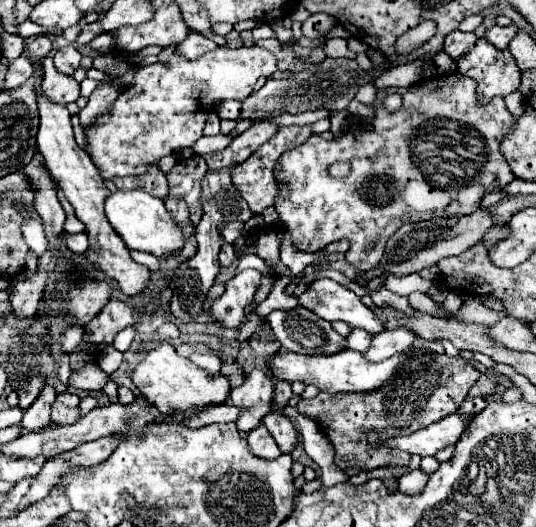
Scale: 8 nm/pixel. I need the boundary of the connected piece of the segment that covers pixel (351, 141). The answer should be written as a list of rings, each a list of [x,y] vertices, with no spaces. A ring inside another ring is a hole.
[[[460,73],[432,77],[432,79],[428,79],[428,81],[420,81],[420,83],[414,83],[412,87],[404,87],[404,89],[396,89],[396,87],[380,89],[378,95],[376,95],[374,131],[364,131],[364,129],[352,127],[352,129],[350,129],[348,133],[344,133],[344,137],[338,139],[338,141],[336,141],[336,139],[324,141],[320,135],[314,133],[306,143],[302,143],[300,147],[296,147],[296,149],[292,149],[292,151],[286,151],[286,153],[280,157],[280,161],[278,161],[278,173],[276,173],[276,169],[274,169],[274,183],[276,183],[276,185],[286,183],[288,189],[290,189],[290,193],[288,193],[288,195],[282,195],[282,189],[278,187],[278,193],[276,193],[276,197],[274,197],[274,207],[276,207],[276,213],[278,213],[278,227],[272,229],[270,225],[266,225],[266,227],[260,227],[260,231],[254,229],[252,235],[246,239],[246,243],[242,245],[242,251],[240,251],[240,253],[242,253],[242,255],[244,255],[244,253],[258,255],[260,259],[266,261],[266,265],[268,265],[272,271],[276,269],[276,273],[280,273],[280,271],[284,271],[284,263],[280,261],[282,231],[290,235],[292,245],[294,245],[298,251],[302,251],[302,253],[316,253],[316,251],[324,249],[326,245],[330,245],[332,241],[338,241],[338,239],[344,239],[344,237],[346,237],[346,239],[350,239],[350,243],[352,243],[352,247],[350,247],[350,251],[348,251],[348,255],[346,255],[346,261],[352,263],[352,265],[354,265],[356,269],[360,269],[360,271],[370,271],[372,267],[376,267],[376,263],[380,261],[380,255],[382,255],[382,253],[378,253],[376,249],[374,249],[374,251],[366,251],[366,247],[368,247],[370,243],[380,243],[380,245],[382,245],[390,235],[394,235],[394,233],[402,227],[402,223],[428,221],[428,219],[434,219],[434,217],[470,215],[472,211],[478,209],[478,205],[480,205],[480,201],[482,201],[482,197],[484,197],[486,193],[500,191],[504,185],[508,185],[508,183],[514,179],[514,175],[512,175],[512,171],[510,171],[510,167],[508,167],[504,155],[500,153],[500,143],[504,141],[504,137],[508,135],[508,131],[514,127],[514,123],[516,123],[516,119],[508,113],[504,99],[492,99],[492,103],[488,103],[488,105],[478,105],[478,99],[476,99],[476,83],[472,83],[472,79],[462,77]],[[392,93],[398,93],[398,95],[402,97],[402,107],[400,107],[398,111],[394,111],[394,113],[390,113],[390,111],[384,107],[386,95],[392,95]],[[334,161],[348,161],[348,163],[352,165],[352,169],[350,169],[350,173],[348,173],[346,179],[332,179],[332,177],[328,177],[328,165],[334,163]]]

